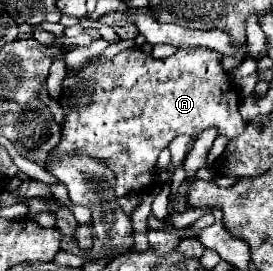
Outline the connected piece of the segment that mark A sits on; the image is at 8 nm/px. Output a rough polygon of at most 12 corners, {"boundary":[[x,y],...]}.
{"boundary":[[140,48],[92,60],[64,90],[64,156],[152,182],[178,134],[246,124],[222,52]]}

